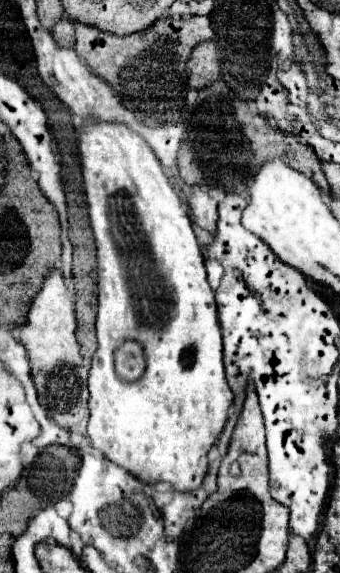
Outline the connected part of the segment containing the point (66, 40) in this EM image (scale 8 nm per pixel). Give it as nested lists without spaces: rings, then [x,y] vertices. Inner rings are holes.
[[[60,19],[52,31],[52,37],[60,47],[74,47],[74,23],[68,19]]]

